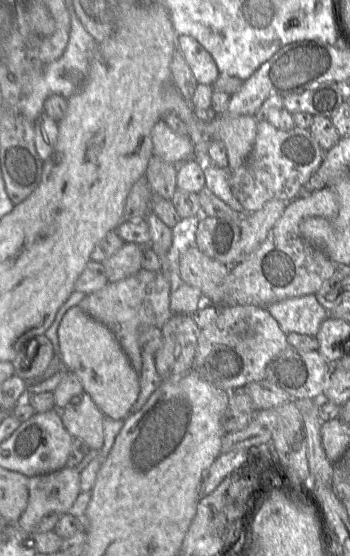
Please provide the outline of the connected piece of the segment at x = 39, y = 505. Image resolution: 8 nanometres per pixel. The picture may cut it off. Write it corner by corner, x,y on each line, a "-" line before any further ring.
64,467
56,472
29,477
27,487
27,506
16,524
32,536
36,533
53,531
59,519
68,513
81,492
80,473
75,468

